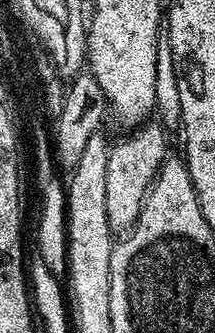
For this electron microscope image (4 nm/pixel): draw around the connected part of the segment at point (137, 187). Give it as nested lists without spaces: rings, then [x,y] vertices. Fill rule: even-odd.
[[[146,120],[132,130],[130,137],[122,141],[113,141],[109,147],[107,159],[107,219],[114,231],[128,231],[132,229],[145,205],[145,197],[157,172],[161,169],[167,156],[165,150],[165,136],[167,130],[160,120]]]

